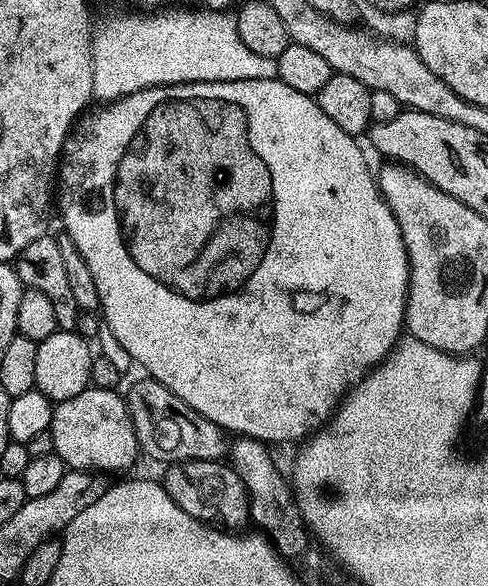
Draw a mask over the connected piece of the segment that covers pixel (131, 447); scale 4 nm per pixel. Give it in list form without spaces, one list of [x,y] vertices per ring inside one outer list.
[[[91,387],[72,399],[57,402],[54,406],[50,433],[55,443],[53,453],[60,455],[60,459],[64,459],[66,468],[70,471],[81,471],[95,475],[122,473],[125,469],[132,468],[137,463],[138,457],[140,458],[136,427],[126,406],[125,396],[113,389]]]

